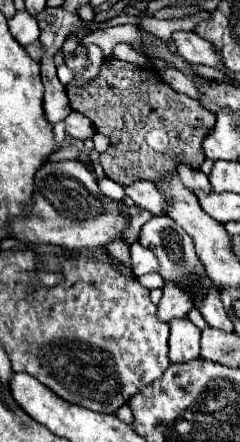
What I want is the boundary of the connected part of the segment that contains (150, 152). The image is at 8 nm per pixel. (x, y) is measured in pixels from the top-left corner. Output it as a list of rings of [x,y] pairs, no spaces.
[[[109,57],[101,65],[97,79],[91,79],[91,83],[67,85],[67,97],[73,111],[85,115],[99,133],[111,139],[111,147],[101,153],[101,165],[105,169],[105,175],[119,185],[129,185],[139,179],[153,181],[161,175],[167,177],[177,169],[177,163],[187,163],[197,169],[205,161],[201,141],[205,139],[207,129],[215,125],[215,115],[205,111],[195,99],[171,89],[155,69],[137,67]]]

